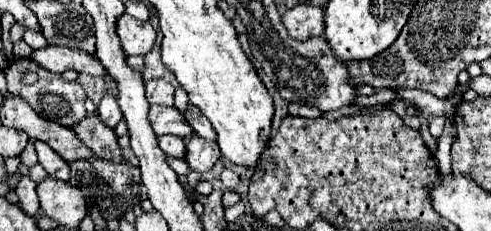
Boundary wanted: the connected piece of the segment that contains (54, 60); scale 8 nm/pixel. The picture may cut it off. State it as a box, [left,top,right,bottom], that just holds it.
[32,47,106,77]

